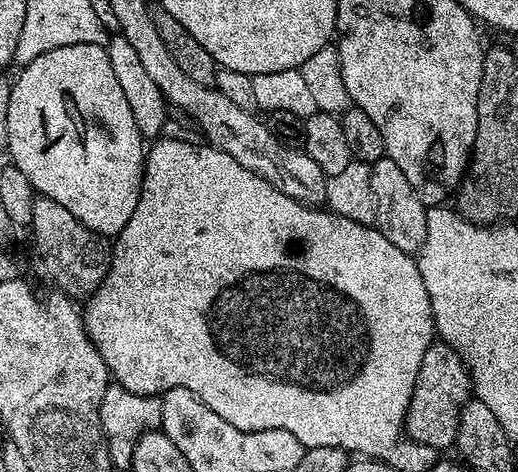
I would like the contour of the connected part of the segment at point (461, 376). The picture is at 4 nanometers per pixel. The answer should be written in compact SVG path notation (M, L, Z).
M434 341L431 346L425 352L425 356L421 360L421 372L417 372L417 384L413 384L413 396L409 400L409 408L405 415L405 434L410 438L412 442L418 442L420 446L431 446L435 450L443 452L446 451L446 446L449 448L455 446L455 437L457 436L457 426L459 424L459 409L468 402L472 397L473 391L471 388L471 371L467 369L467 365L461 360L461 356L453 348L449 348L449 344L445 344L441 341Z

